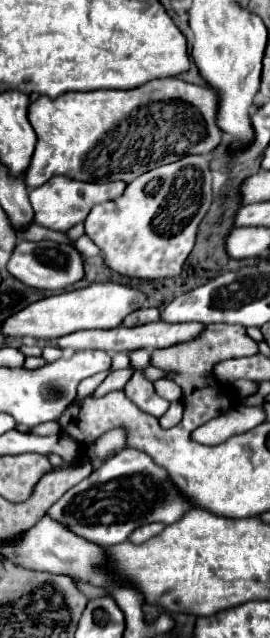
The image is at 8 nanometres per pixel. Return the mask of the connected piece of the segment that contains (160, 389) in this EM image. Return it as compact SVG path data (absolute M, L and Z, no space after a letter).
M173 379L155 381L155 390L158 395L167 399L167 401L180 401L182 399L182 390Z

